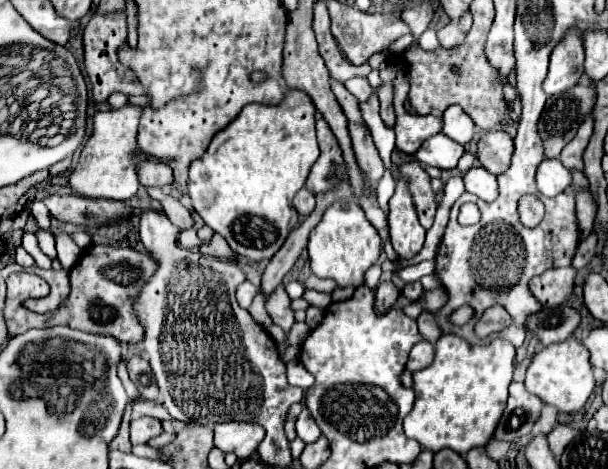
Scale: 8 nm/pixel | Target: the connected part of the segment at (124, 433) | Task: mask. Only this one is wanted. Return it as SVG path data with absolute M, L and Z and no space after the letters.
M126 410L120 430L116 434L116 438L110 442L112 450L120 450L120 452L130 452L130 440L128 440L128 424L130 424L130 410Z

